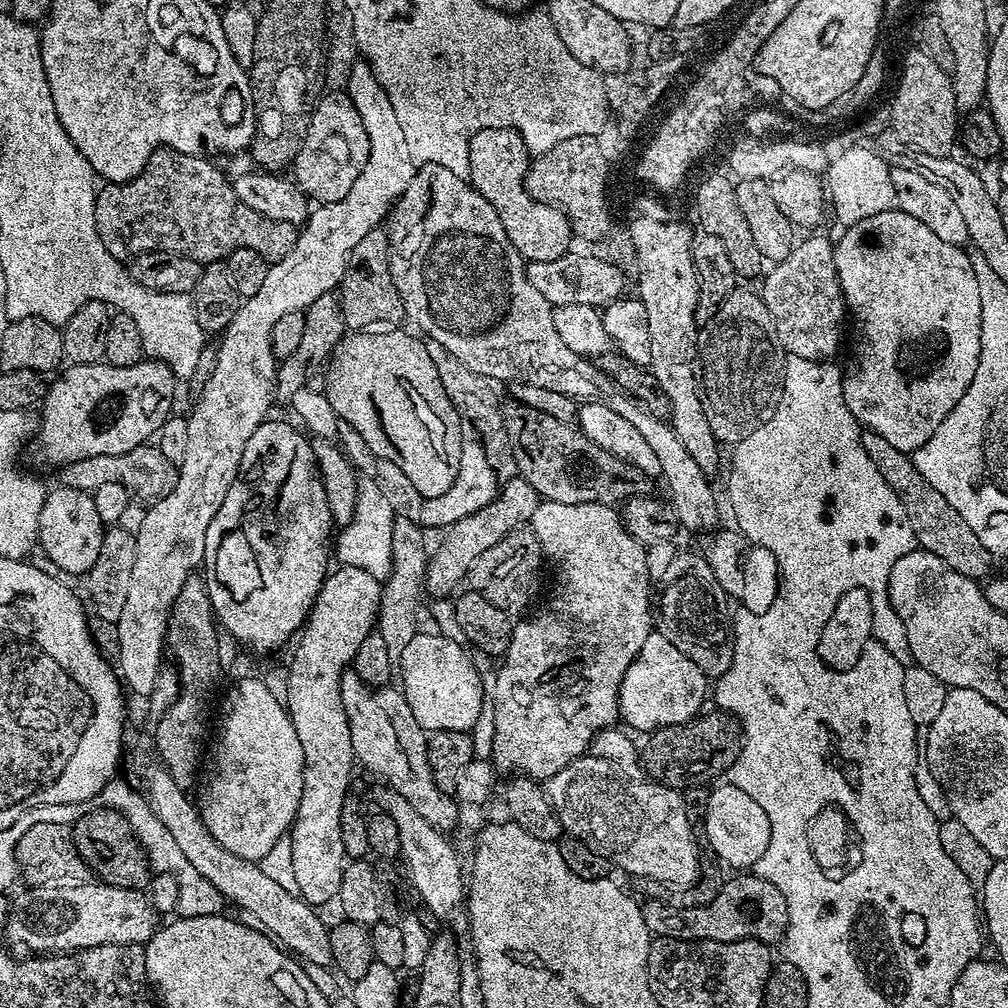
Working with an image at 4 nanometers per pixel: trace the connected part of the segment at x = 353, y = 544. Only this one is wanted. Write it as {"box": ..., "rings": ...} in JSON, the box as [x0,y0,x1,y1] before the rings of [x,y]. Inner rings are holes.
{"box":[334,475,396,581],"rings":[[[361,475],[356,481],[356,501],[350,522],[334,536],[334,556],[345,568],[366,570],[375,580],[385,581],[392,572],[392,535],[396,514],[371,475]]]}

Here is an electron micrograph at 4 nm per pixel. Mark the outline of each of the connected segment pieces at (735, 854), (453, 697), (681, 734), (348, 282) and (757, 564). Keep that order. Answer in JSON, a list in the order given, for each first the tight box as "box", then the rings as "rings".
[{"box":[704,782,770,870],"rings":[[[720,782],[708,796],[708,805],[704,808],[704,836],[708,839],[711,855],[721,865],[732,870],[755,869],[758,858],[766,854],[766,846],[770,846],[770,818],[766,818],[766,810],[746,794],[738,786],[730,782]]]},{"box":[398,632,486,733],"rings":[[[424,632],[421,636],[412,636],[404,644],[404,653],[398,656],[398,672],[404,675],[402,691],[406,702],[410,702],[410,710],[414,710],[414,718],[429,733],[438,730],[462,730],[467,732],[472,729],[474,722],[478,722],[482,706],[486,702],[486,689],[484,681],[480,679],[479,672],[473,657],[464,653],[465,645],[459,640],[451,640],[449,636],[441,636]]]},{"box":[642,710,742,790],"rings":[[[712,710],[709,716],[701,714],[684,724],[657,728],[647,740],[648,745],[642,748],[642,768],[646,776],[648,772],[647,779],[667,788],[687,790],[731,769],[740,757],[742,732],[735,719]]]},{"box":[338,227,405,332],"rings":[[[383,227],[370,230],[362,242],[354,246],[348,259],[348,268],[338,289],[340,312],[348,330],[372,330],[377,326],[381,332],[391,332],[405,323],[404,303],[394,286],[394,278],[388,265],[388,233]]]},{"box":[706,530,780,614],"rings":[[[739,530],[717,531],[712,545],[706,551],[706,559],[714,570],[714,578],[722,586],[724,595],[733,601],[740,600],[745,613],[759,614],[772,605],[778,594],[780,567],[773,554],[763,546],[754,545]]]}]

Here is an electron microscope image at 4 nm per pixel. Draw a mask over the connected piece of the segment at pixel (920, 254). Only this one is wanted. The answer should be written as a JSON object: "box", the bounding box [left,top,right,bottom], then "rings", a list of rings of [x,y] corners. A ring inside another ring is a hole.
{"box":[834,210,982,454],"rings":[[[899,210],[862,218],[857,224],[845,227],[841,232],[840,241],[837,239],[834,244],[834,266],[837,267],[845,309],[850,313],[850,320],[852,318],[856,323],[856,353],[853,354],[848,368],[846,366],[843,369],[842,390],[846,406],[852,411],[861,429],[879,434],[880,437],[886,438],[886,442],[890,442],[890,446],[911,454],[917,452],[926,442],[930,442],[934,430],[942,426],[942,418],[946,418],[946,414],[950,414],[950,410],[958,406],[958,398],[962,398],[970,382],[974,382],[974,370],[978,370],[978,354],[982,346],[982,305],[974,269],[961,245],[942,242],[942,238],[938,238],[938,234],[932,233],[922,222],[918,222],[918,218],[910,218],[910,214]]]}

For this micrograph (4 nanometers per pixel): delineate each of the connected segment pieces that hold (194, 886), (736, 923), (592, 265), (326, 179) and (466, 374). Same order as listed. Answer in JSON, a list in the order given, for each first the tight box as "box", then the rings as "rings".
[{"box":[98,779,226,918],"rings":[[[112,779],[103,788],[98,797],[99,803],[105,808],[118,810],[130,822],[153,873],[165,872],[166,874],[174,874],[174,878],[178,878],[178,886],[180,887],[179,915],[190,918],[221,915],[225,911],[226,901],[224,895],[218,890],[218,886],[213,886],[207,878],[202,878],[202,874],[198,874],[198,870],[194,870],[194,866],[190,864],[186,854],[182,854],[182,850],[178,848],[178,842],[174,842],[174,834],[170,834],[170,830],[166,830],[166,826],[162,826],[158,814],[150,807],[143,795],[131,783],[128,785],[126,781],[120,779]]]},{"box":[643,874,788,946],"rings":[[[736,874],[725,879],[718,898],[708,904],[693,903],[692,908],[675,908],[672,902],[663,900],[643,901],[644,921],[653,937],[669,936],[679,940],[713,940],[714,942],[738,942],[761,940],[769,946],[783,941],[788,929],[786,898],[774,882],[755,874]]]},{"box":[526,250,625,309],"rings":[[[575,250],[569,251],[554,262],[531,262],[527,265],[526,275],[530,286],[542,294],[554,306],[590,306],[603,309],[625,295],[624,276],[616,264],[603,260],[600,256],[579,256]]]},{"box":[290,91,370,205],"rings":[[[347,91],[327,92],[317,99],[302,150],[298,150],[296,160],[290,166],[296,185],[309,201],[317,205],[346,198],[350,186],[354,186],[358,174],[362,174],[366,158],[370,158],[370,138],[366,138],[366,126],[362,126],[362,117],[358,110],[354,110],[354,102],[350,102]]]},{"box":[425,339,518,479],"rings":[[[434,339],[425,341],[427,353],[434,361],[437,367],[438,376],[442,380],[442,386],[445,387],[447,397],[450,398],[455,408],[461,415],[473,425],[478,437],[482,442],[482,448],[485,450],[488,462],[493,467],[499,479],[512,479],[518,474],[517,463],[514,462],[513,450],[510,446],[508,435],[504,426],[504,413],[502,400],[499,400],[495,385],[488,377],[478,374],[476,371],[470,371],[468,367],[458,358],[451,354],[446,346]]]}]

